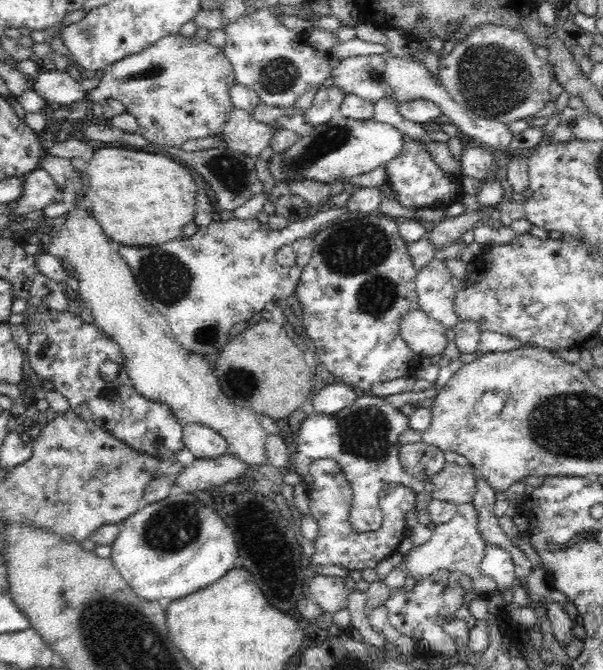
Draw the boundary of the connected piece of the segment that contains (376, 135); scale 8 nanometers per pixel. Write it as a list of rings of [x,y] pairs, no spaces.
[[[335,114],[329,122],[318,124],[311,133],[301,136],[285,152],[274,153],[276,156],[268,160],[267,166],[283,195],[290,195],[286,181],[310,179],[330,186],[336,181],[347,182],[350,177],[366,174],[397,158],[404,144],[402,132],[394,126],[374,118],[360,121]]]

